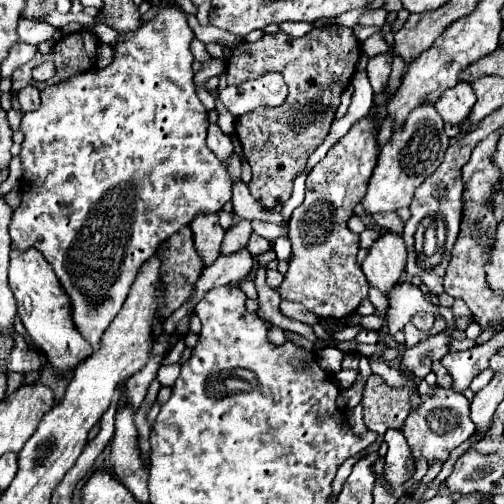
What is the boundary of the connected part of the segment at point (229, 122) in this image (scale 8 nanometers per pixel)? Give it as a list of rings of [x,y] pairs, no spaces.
[[[214,88],[214,90],[208,90],[212,96],[214,96],[214,100],[216,100],[216,112],[218,112],[218,126],[220,126],[220,130],[224,132],[224,134],[228,134],[228,136],[232,136],[234,134],[234,118],[232,118],[232,114],[224,108],[224,104],[220,104],[220,100],[218,100],[218,90]]]

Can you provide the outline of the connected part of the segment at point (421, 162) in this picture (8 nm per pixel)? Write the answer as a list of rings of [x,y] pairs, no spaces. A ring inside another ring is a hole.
[[[422,102],[412,110],[408,120],[392,134],[392,138],[382,146],[378,156],[378,164],[372,170],[368,180],[366,196],[362,198],[362,206],[374,212],[394,212],[398,208],[410,206],[414,190],[436,172],[436,168],[444,160],[444,152],[450,146],[450,138],[444,132],[444,122],[434,110],[432,102]]]

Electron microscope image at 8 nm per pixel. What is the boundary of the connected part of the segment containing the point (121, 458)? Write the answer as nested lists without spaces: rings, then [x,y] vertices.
[[[122,406],[116,414],[116,434],[112,440],[112,464],[116,476],[134,494],[136,500],[148,502],[148,468],[142,466],[138,432],[132,420],[134,410]]]

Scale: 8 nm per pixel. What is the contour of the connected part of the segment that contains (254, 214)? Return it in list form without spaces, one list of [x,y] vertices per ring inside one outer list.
[[[232,180],[232,206],[234,206],[234,212],[242,218],[242,220],[262,220],[262,222],[272,222],[272,224],[282,224],[286,222],[282,218],[282,214],[278,212],[272,212],[268,208],[264,208],[262,204],[258,204],[252,194],[248,192],[246,184],[244,182],[238,182],[238,180]]]

